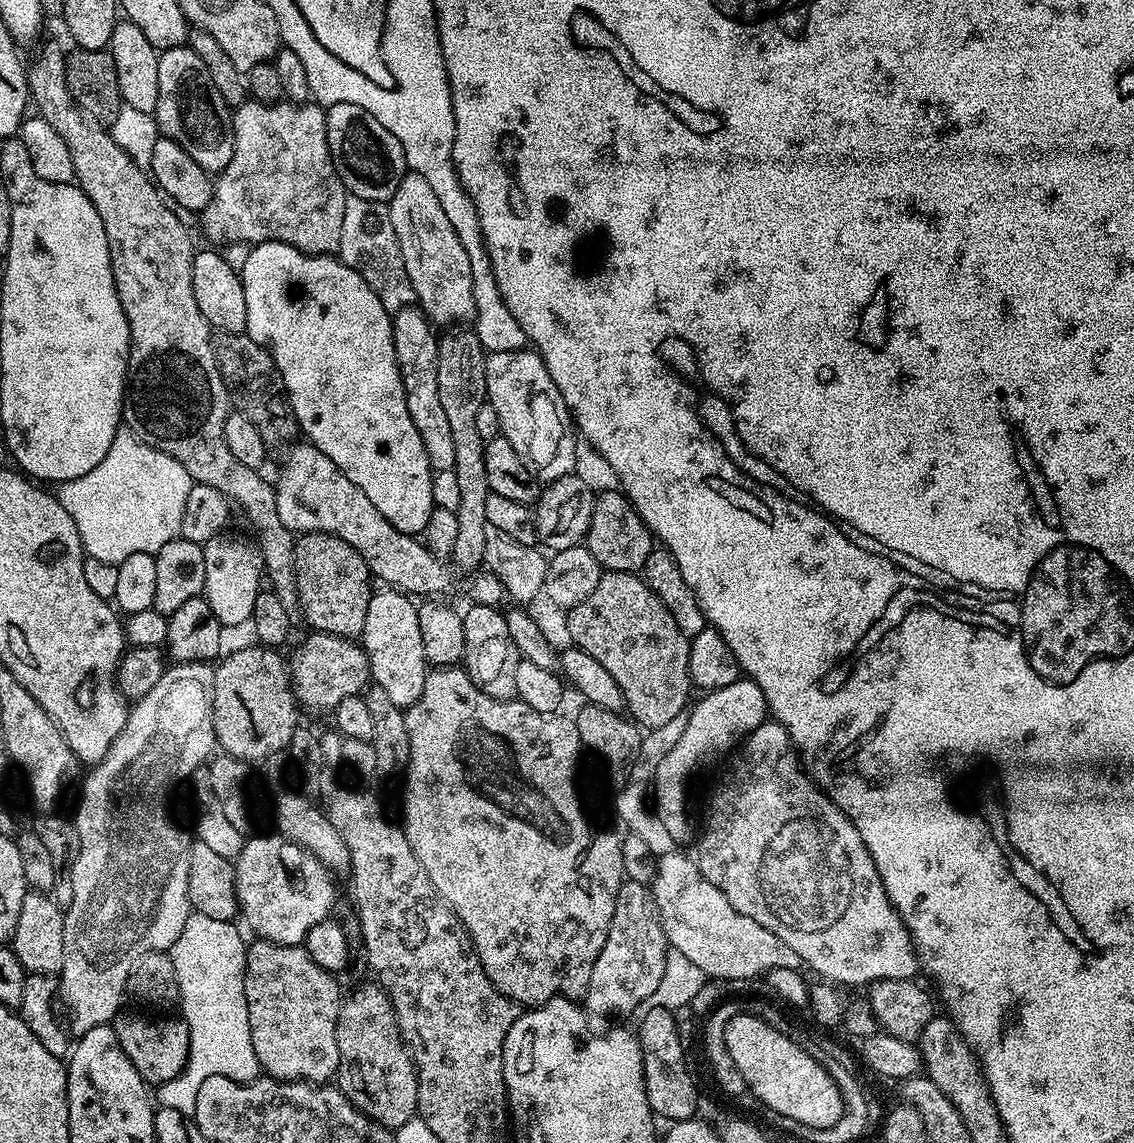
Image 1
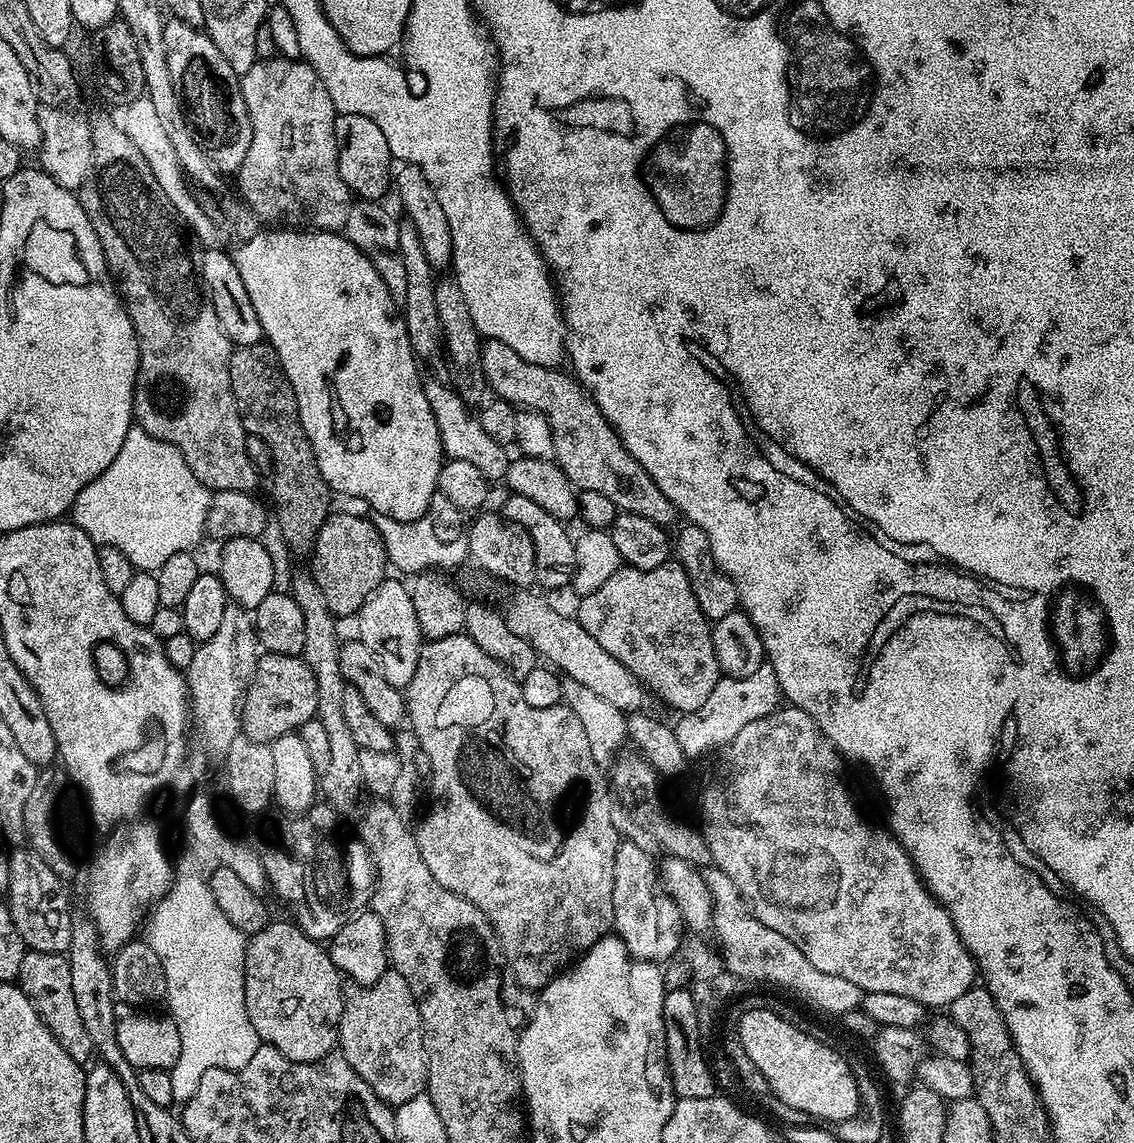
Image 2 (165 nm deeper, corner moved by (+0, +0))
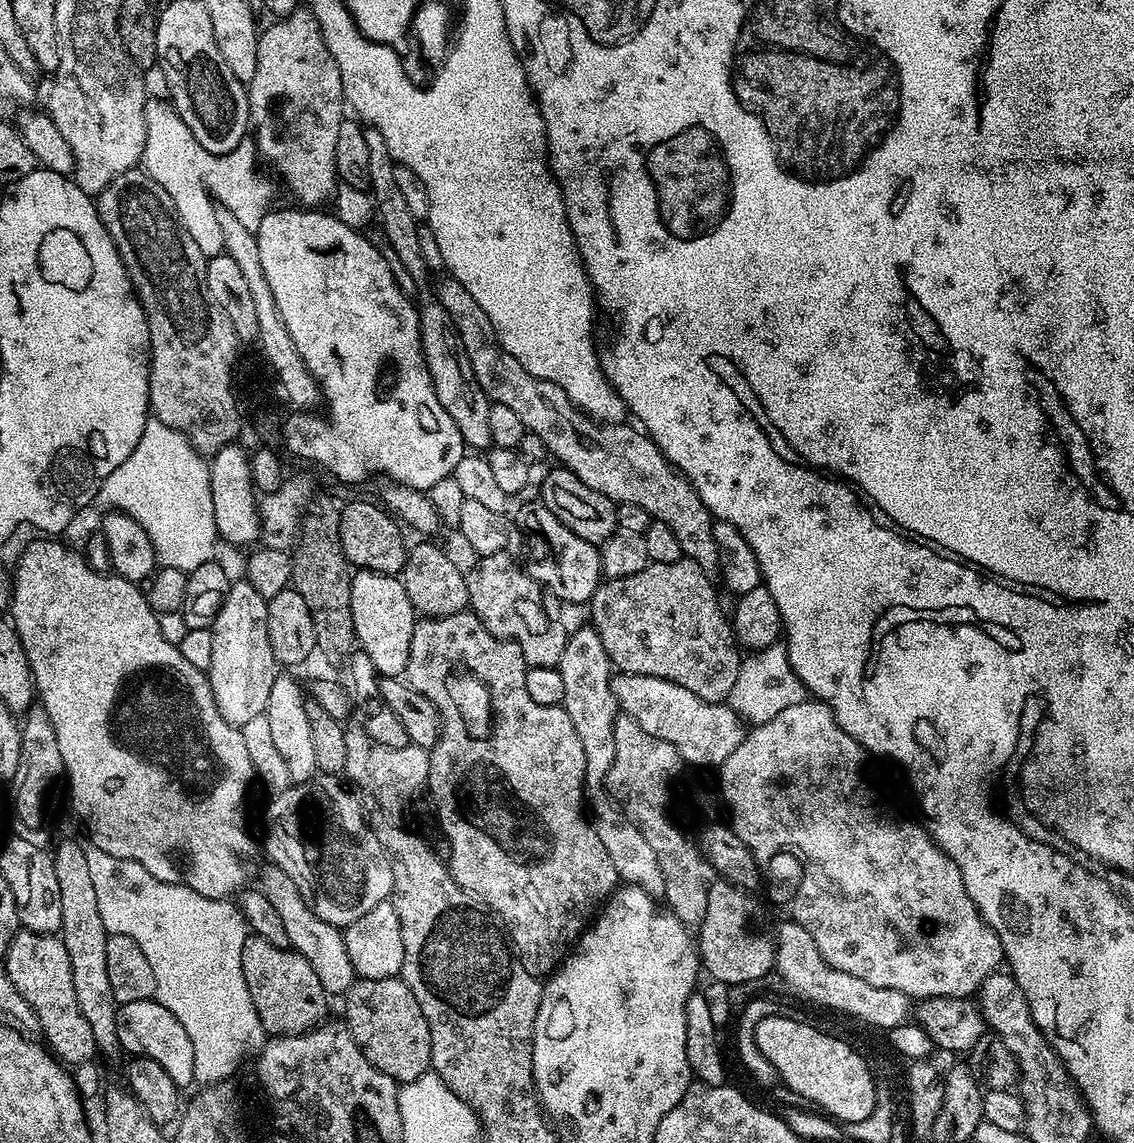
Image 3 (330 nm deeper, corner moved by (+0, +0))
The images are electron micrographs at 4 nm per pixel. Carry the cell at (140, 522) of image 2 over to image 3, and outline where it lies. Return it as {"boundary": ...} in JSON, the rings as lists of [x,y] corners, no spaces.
{"boundary":[[[149,418],[148,421],[144,423],[142,438],[138,438],[138,446],[134,446],[130,458],[126,458],[126,462],[122,462],[122,466],[118,466],[118,470],[114,470],[114,474],[110,474],[102,481],[100,484],[98,504],[101,504],[101,509],[104,510],[125,512],[127,516],[134,518],[134,522],[138,522],[138,526],[142,526],[142,530],[146,532],[146,538],[150,540],[154,550],[156,551],[157,565],[189,573],[198,570],[198,566],[202,566],[208,560],[213,559],[215,548],[218,543],[218,535],[215,526],[214,498],[211,497],[209,465],[206,463],[205,457],[201,456],[200,453],[197,452],[195,446],[184,437],[183,432],[179,432],[170,426],[166,426],[158,419]]]}

